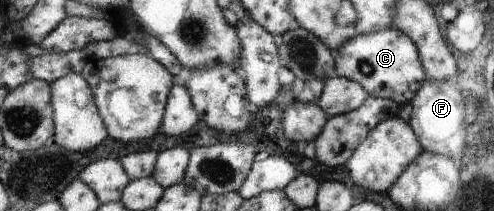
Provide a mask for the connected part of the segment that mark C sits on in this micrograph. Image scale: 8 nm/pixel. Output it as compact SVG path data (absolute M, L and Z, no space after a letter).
M390 27L376 33L360 35L342 45L342 48L331 50L331 54L338 76L365 86L371 96L392 99L401 106L413 103L416 93L421 91L426 81L425 69L416 43L400 29Z

